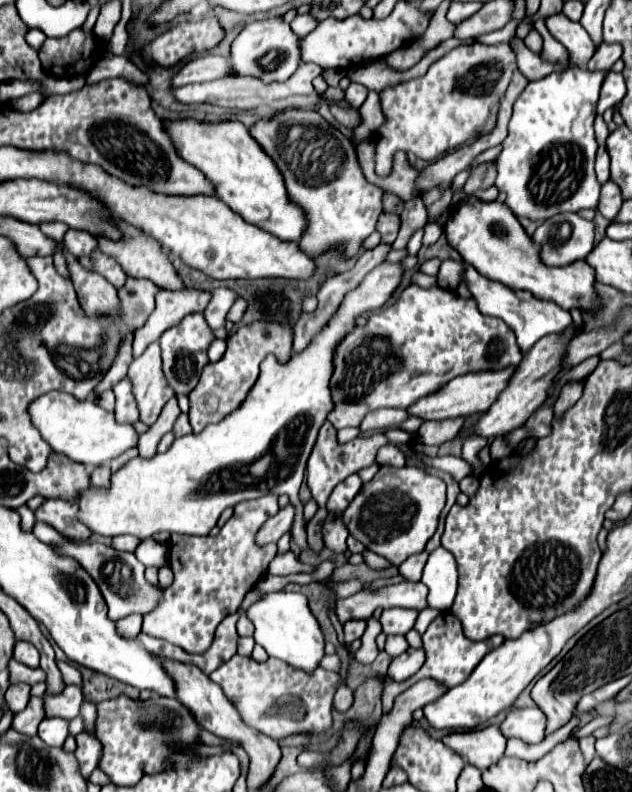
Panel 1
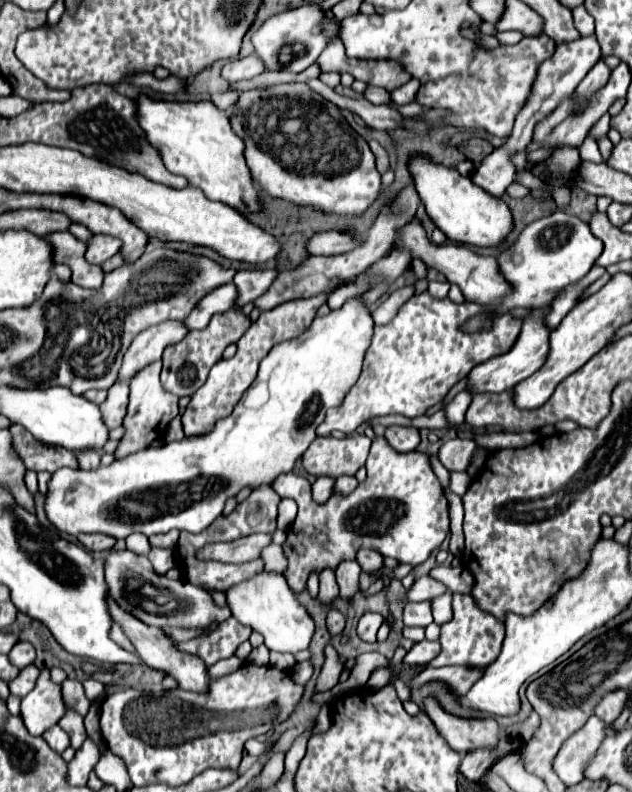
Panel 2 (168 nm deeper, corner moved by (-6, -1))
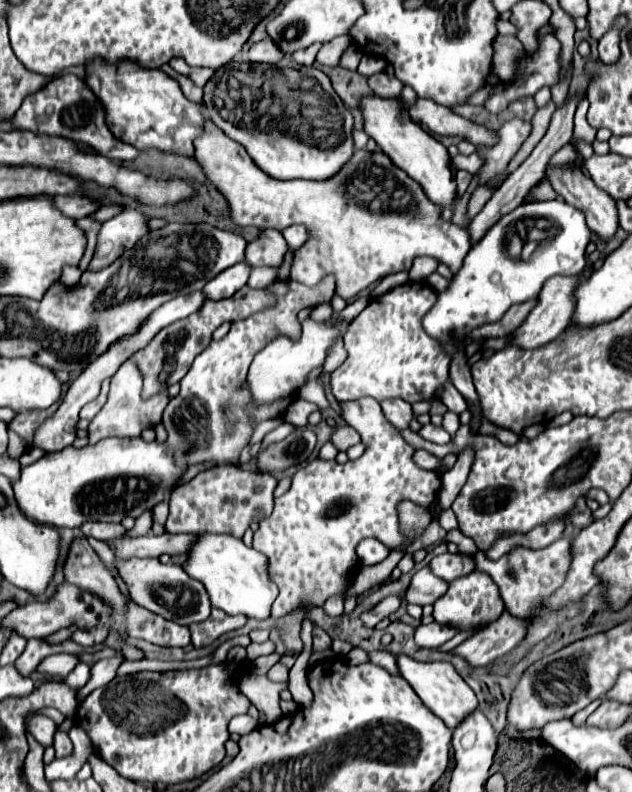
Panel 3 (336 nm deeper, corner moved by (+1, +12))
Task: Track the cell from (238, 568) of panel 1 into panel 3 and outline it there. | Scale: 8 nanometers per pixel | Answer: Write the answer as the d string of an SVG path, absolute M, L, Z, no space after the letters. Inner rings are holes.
M215 466L203 470L171 494L171 512L165 524L167 532L227 532L233 536L243 536L251 520L271 516L275 486L277 478L271 474L255 474L235 466Z

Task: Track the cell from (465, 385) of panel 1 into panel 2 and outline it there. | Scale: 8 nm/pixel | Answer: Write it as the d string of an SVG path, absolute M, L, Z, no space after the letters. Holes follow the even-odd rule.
M538 309L534 313L530 313L524 323L522 323L522 333L520 337L516 339L518 343L514 343L514 347L500 355L500 357L494 357L486 363L480 363L478 367L474 367L474 371L470 371L468 375L468 383L466 383L466 389L472 393L472 395L478 395L478 393L502 393L502 391L510 391L514 389L522 379L530 377L534 371L538 371L542 367L542 363L546 361L546 353L548 353L548 327L542 323L542 315L544 311Z

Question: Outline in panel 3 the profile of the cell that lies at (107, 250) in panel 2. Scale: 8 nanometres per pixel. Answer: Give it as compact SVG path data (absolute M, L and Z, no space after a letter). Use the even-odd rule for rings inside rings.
M133 208L107 220L99 232L97 250L87 270L101 270L103 266L109 266L115 258L119 258L119 254L131 250L131 246L135 246L135 242L139 242L139 238L147 232L147 216Z

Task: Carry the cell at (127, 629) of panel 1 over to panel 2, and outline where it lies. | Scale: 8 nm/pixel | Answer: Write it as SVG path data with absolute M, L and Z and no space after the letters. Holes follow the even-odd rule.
M114 623L114 625L112 625L112 639L114 639L122 649L132 651L132 653L134 653L134 645L130 643L130 639L126 637L126 633L122 631L122 627L120 627L118 623Z

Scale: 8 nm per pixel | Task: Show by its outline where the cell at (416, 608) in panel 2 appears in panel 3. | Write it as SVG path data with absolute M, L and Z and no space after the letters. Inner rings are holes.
M425 566L413 576L411 586L405 594L405 600L409 604L421 604L421 606L433 604L437 598L441 598L447 592L447 588L449 588L449 582L431 574L431 568Z

